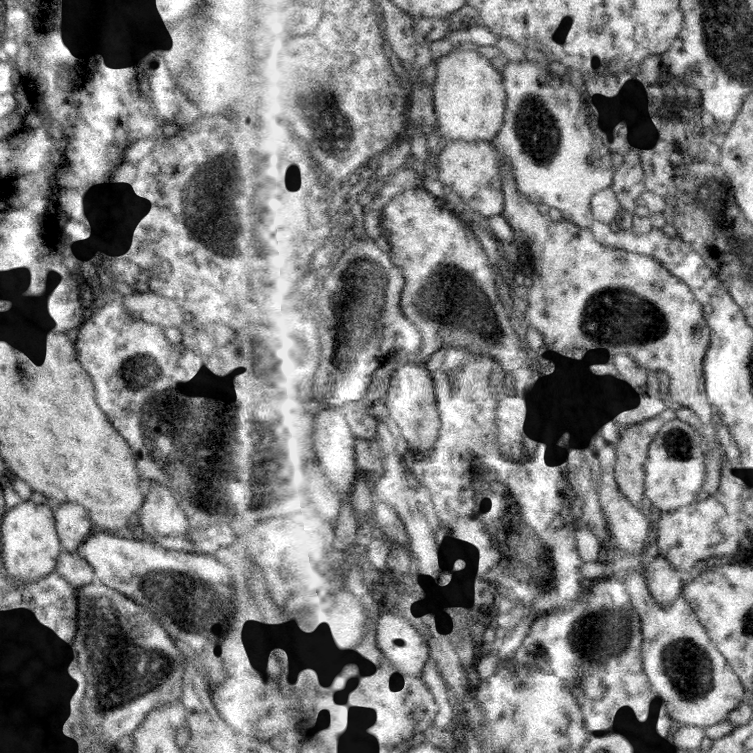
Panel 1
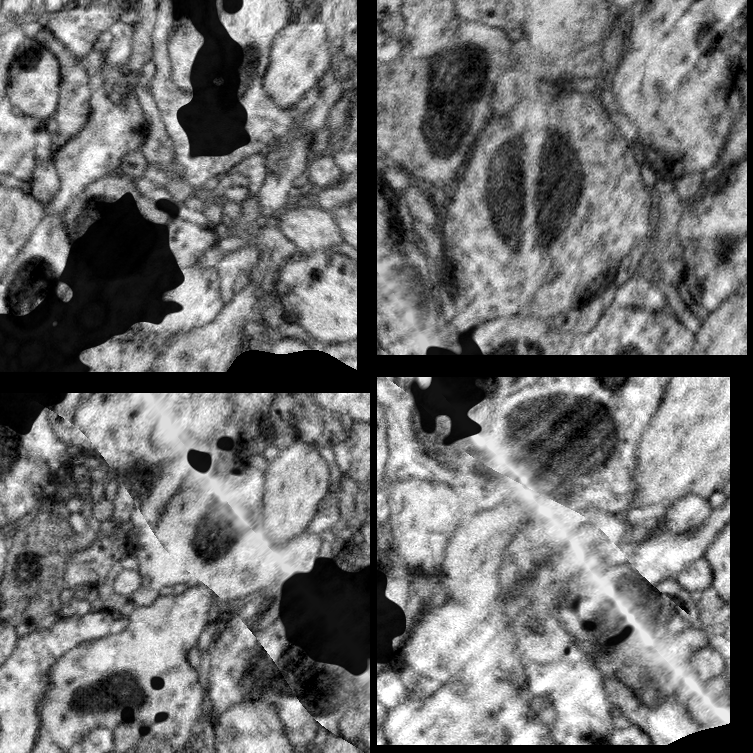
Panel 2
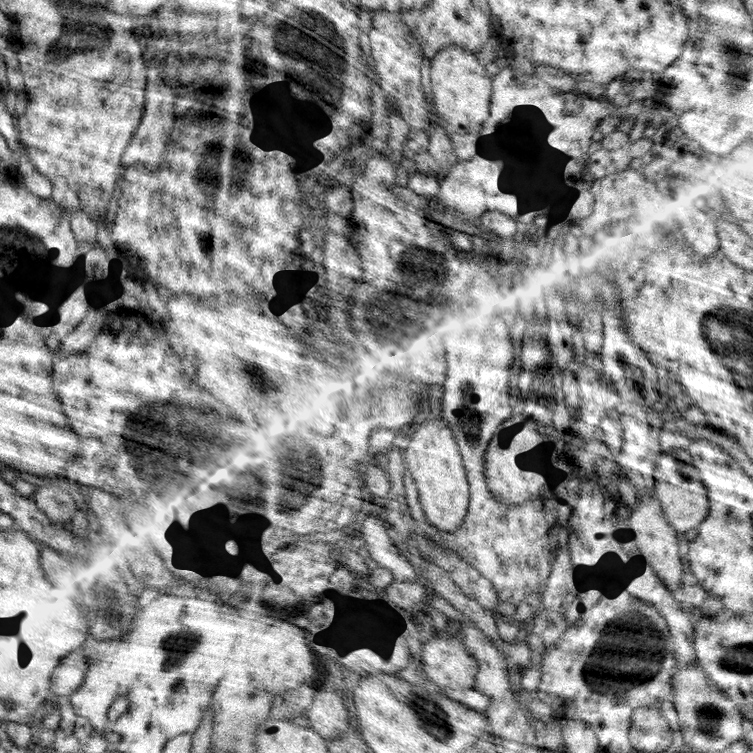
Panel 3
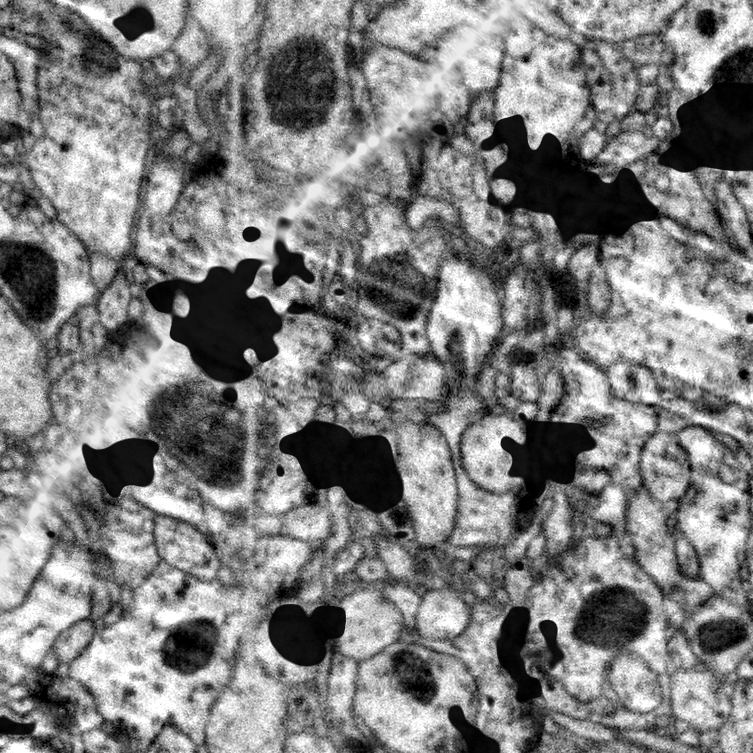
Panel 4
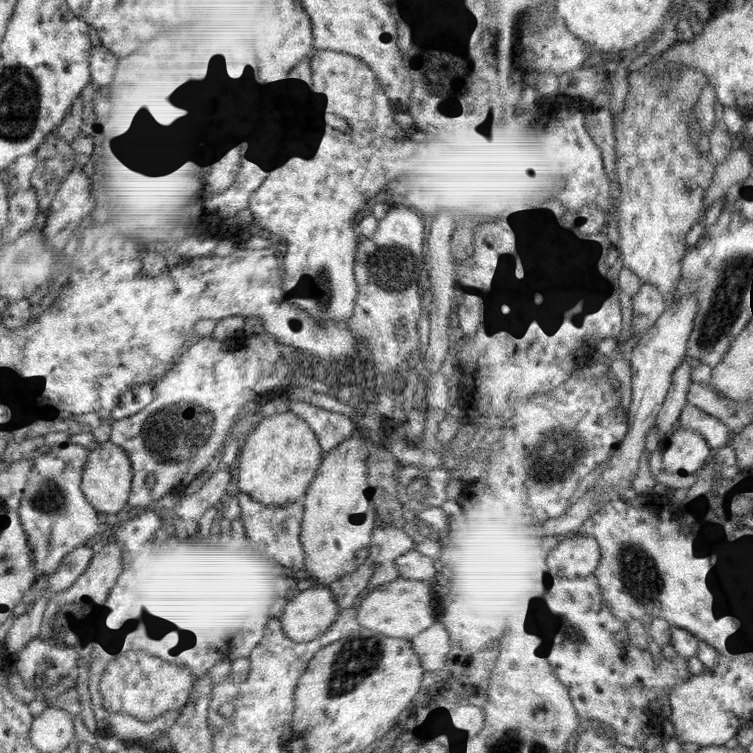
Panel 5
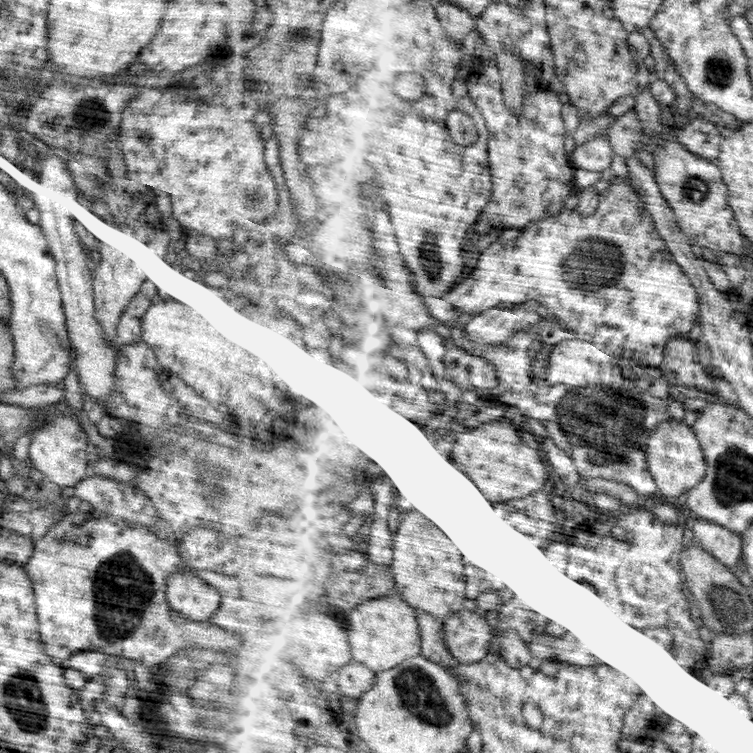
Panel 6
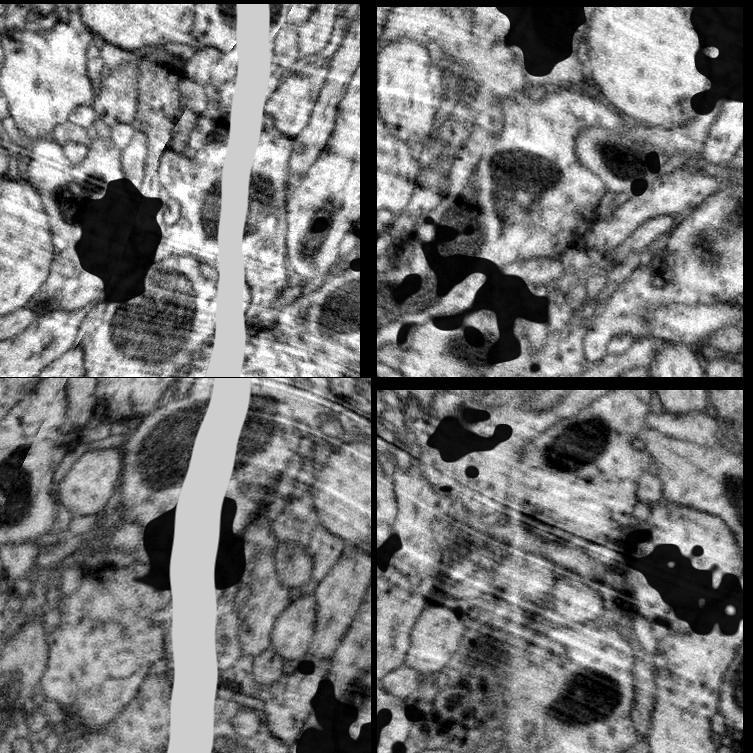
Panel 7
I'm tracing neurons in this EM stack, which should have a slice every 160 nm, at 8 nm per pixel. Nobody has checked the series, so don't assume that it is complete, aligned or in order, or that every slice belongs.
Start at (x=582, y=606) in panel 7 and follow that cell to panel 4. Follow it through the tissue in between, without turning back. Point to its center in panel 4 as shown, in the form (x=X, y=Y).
(x=179, y=544)

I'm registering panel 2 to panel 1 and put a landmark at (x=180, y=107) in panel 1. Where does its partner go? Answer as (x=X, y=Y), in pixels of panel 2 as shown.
(x=595, y=65)

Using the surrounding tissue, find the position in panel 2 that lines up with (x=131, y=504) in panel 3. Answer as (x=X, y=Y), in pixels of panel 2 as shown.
(x=615, y=495)

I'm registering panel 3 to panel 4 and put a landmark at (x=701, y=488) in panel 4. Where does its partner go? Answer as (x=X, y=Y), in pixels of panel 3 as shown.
(x=714, y=514)

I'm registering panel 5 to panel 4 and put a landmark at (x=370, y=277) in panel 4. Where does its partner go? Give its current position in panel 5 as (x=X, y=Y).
(x=404, y=267)

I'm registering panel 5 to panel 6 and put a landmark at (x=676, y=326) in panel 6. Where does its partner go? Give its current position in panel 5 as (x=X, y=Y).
(x=67, y=380)

